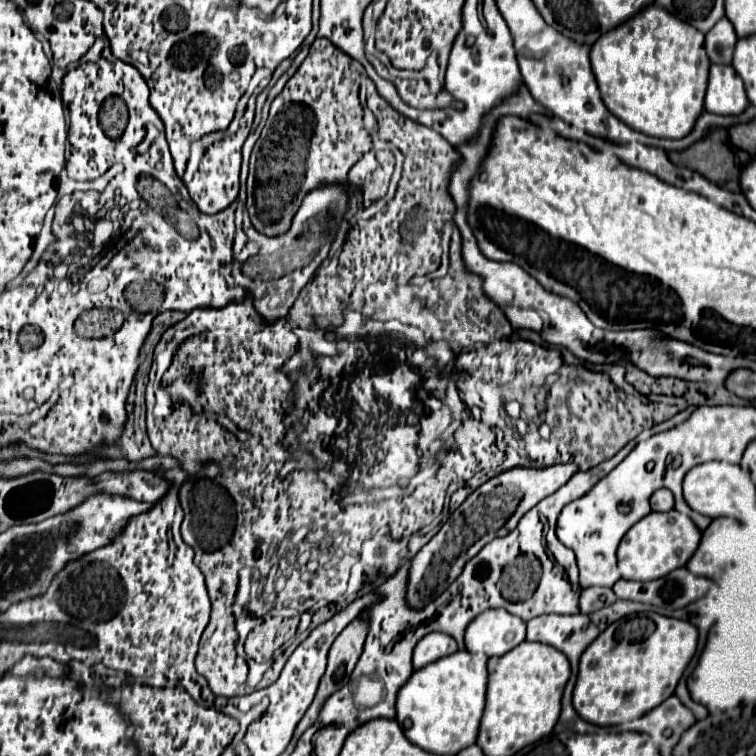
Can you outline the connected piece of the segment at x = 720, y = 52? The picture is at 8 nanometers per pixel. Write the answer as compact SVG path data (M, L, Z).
M723 17L707 35L705 35L705 49L711 63L717 65L731 65L733 63L733 47L739 41L731 21Z

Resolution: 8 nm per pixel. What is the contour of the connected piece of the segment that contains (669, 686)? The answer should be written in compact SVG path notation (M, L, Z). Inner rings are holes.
M637 613L609 625L581 655L573 707L595 725L633 721L675 693L675 687L697 649L697 627L659 613Z

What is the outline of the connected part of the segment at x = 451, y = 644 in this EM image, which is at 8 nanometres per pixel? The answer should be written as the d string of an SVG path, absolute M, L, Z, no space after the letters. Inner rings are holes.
M429 633L417 643L417 647L413 651L413 667L423 669L425 665L429 665L441 657L447 657L455 651L457 651L457 643L451 635Z

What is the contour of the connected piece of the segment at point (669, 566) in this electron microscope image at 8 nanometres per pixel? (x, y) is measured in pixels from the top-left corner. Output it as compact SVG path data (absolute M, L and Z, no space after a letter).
M671 509L667 513L649 513L641 521L637 521L621 539L617 549L619 571L623 579L629 581L653 581L661 579L673 569L685 567L689 557L697 551L701 541L701 531L693 525L693 521L679 511Z

